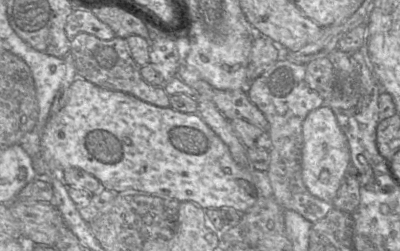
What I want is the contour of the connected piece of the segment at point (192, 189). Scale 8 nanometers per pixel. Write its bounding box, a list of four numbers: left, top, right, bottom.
[41,78,258,213]

